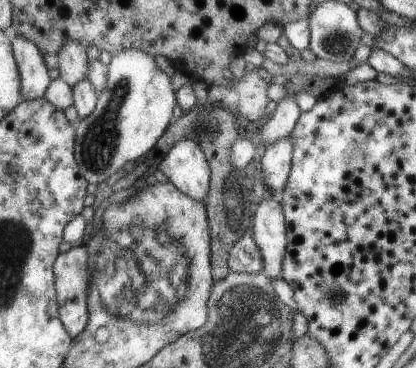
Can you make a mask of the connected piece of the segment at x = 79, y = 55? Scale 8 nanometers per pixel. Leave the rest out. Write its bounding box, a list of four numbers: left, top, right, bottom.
[56,41,87,86]

